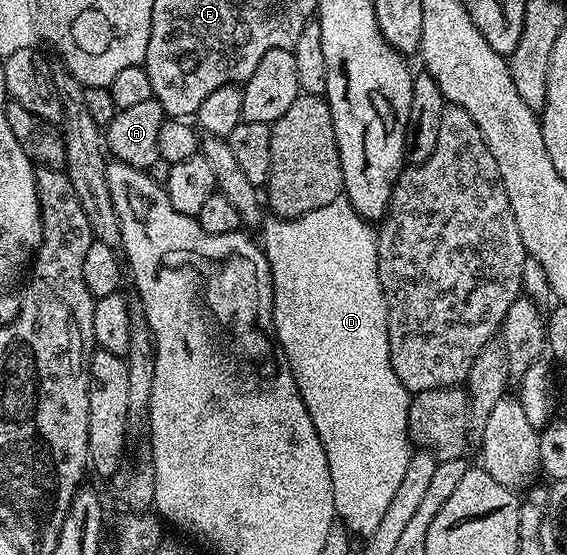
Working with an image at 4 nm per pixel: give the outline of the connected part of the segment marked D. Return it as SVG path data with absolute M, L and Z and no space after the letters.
M345 197L297 219L270 218L263 231L263 250L273 275L273 329L327 453L333 510L354 536L368 537L383 521L414 452L409 437L411 393L399 381L389 356L389 310L379 281L377 231Z

